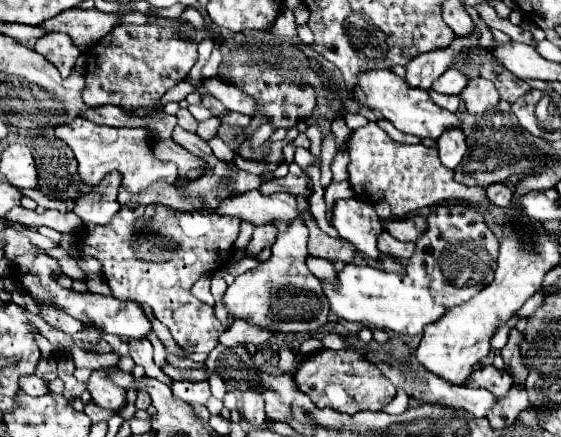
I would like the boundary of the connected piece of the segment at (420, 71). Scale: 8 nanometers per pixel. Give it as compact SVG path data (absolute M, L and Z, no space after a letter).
M476 28L478 36L470 36L470 38L456 38L452 48L446 48L444 52L428 52L424 56L416 56L416 60L412 60L412 64L406 66L406 82L412 88L422 88L422 90L430 90L432 82L442 76L452 62L462 54L462 48L478 42L480 38L480 30Z

